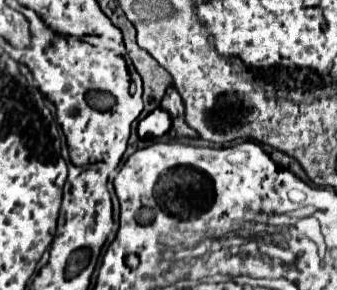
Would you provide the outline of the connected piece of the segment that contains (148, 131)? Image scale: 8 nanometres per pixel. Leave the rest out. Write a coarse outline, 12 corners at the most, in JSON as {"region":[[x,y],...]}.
{"region":[[154,109],[138,125],[144,141],[162,137],[170,129],[170,115]]}

